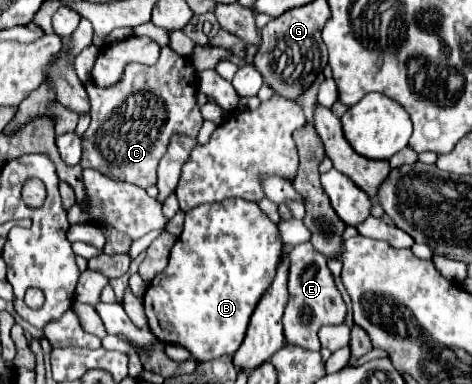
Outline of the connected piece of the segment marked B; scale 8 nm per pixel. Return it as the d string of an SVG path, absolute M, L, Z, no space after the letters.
M228 198L216 204L202 204L186 212L184 232L170 252L170 262L148 286L144 306L150 330L164 344L180 344L200 360L214 360L224 354L234 354L246 334L250 314L254 312L260 296L274 280L276 266L282 254L282 240L276 224L258 208L256 202L244 198Z

